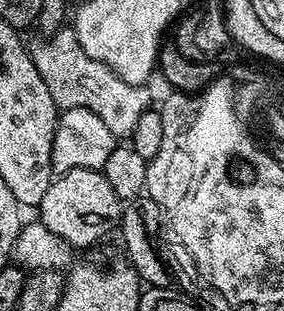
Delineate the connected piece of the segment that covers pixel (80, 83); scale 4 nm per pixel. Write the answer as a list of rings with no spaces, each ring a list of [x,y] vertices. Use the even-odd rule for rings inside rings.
[[[63,27],[49,34],[45,40],[43,45],[32,49],[32,60],[48,87],[48,95],[52,95],[59,110],[82,107],[100,115],[100,120],[108,131],[112,131],[114,138],[133,138],[140,115],[152,108],[149,88],[120,79],[111,69],[92,59],[92,55],[80,47],[73,28]]]

